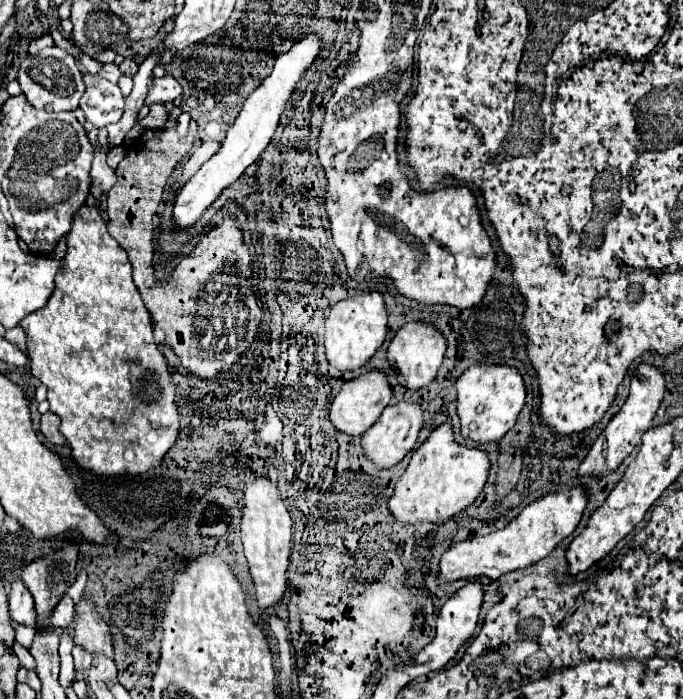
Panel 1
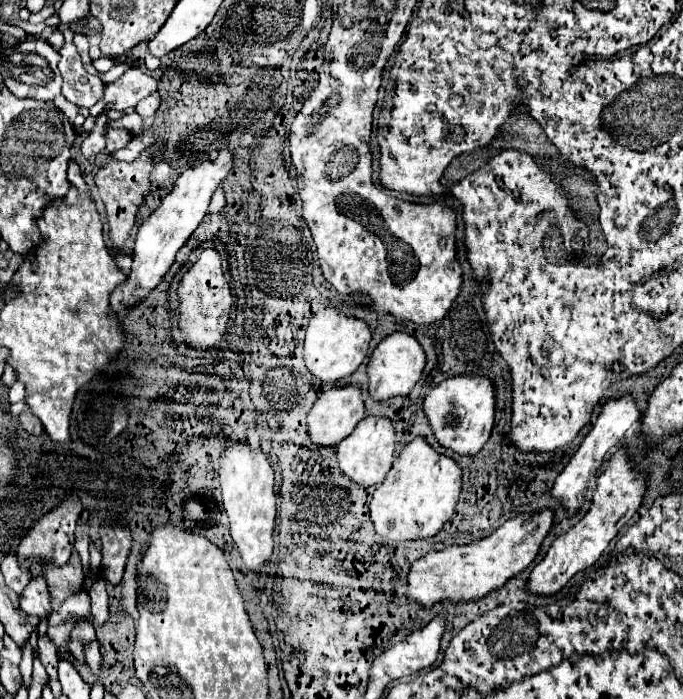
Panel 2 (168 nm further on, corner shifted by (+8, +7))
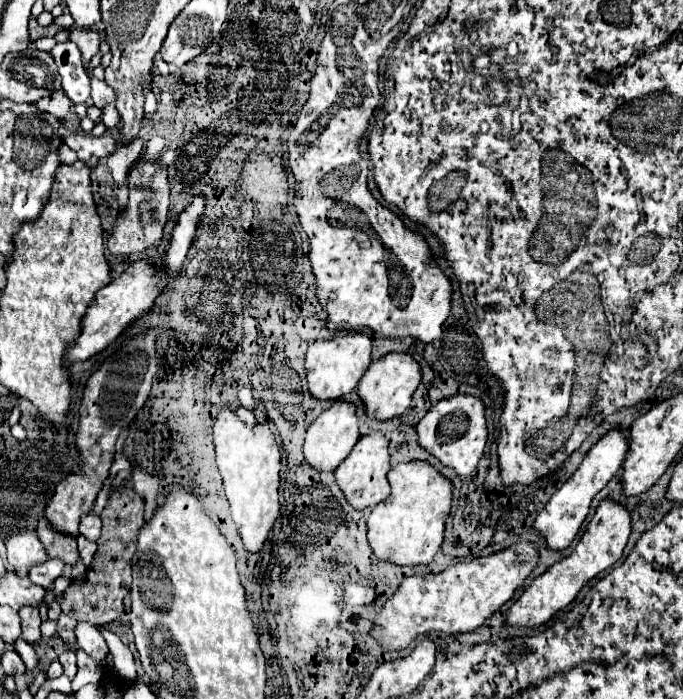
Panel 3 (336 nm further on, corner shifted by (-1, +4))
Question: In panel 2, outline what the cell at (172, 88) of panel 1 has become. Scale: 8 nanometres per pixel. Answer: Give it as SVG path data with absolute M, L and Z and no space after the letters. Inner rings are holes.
M134 67L126 71L118 81L106 85L104 99L90 109L90 115L97 117L104 107L108 107L108 103L112 103L112 109L116 111L136 107L144 97L156 91L158 91L158 81L152 75L144 73L140 67Z

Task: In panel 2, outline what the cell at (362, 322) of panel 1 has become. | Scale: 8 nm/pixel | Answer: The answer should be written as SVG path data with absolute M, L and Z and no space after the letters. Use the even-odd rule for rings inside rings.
M326 305L310 319L308 329L306 329L306 339L304 339L306 367L320 381L338 381L342 377L348 377L364 361L370 339L372 339L372 333L370 333L370 327L366 321L346 315L344 309L340 309L336 305Z

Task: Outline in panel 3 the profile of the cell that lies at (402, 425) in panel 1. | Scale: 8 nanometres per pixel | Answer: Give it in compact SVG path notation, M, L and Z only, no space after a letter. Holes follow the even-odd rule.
M371 432L363 436L351 450L351 454L341 462L341 466L335 470L335 482L341 488L345 500L355 508L355 510L367 510L377 506L389 496L389 482L387 482L387 472L389 472L389 452L387 452L387 438L383 432Z

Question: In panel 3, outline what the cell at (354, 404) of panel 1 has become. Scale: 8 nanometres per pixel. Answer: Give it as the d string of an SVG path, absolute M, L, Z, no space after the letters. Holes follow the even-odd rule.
M337 400L325 412L321 412L319 418L307 428L305 442L303 442L305 462L319 472L331 472L349 456L357 440L359 440L359 422L357 422L355 406L349 402Z

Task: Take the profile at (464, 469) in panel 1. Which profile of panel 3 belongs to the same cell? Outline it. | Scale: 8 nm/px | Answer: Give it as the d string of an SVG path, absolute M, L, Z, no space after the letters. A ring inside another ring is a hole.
M403 462L387 474L391 494L367 518L367 540L373 554L395 566L431 566L443 544L445 520L451 510L451 482L427 462Z

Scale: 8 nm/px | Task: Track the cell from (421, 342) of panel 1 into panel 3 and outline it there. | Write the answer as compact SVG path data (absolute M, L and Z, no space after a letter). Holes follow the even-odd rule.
M387 354L377 362L371 362L367 372L357 384L357 394L365 406L365 414L375 420L391 420L395 416L401 416L409 404L411 396L417 390L421 382L421 370L419 364L407 356L407 354Z

